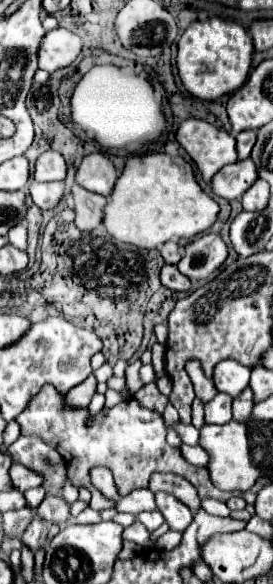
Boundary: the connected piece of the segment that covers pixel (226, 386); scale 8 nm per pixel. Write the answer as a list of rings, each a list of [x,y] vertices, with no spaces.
[[[220,360],[214,368],[214,384],[220,392],[226,392],[230,396],[238,396],[248,380],[250,380],[250,368],[234,362],[234,360]]]

